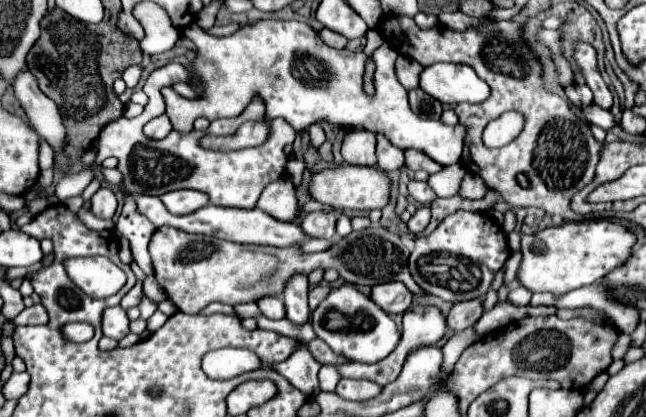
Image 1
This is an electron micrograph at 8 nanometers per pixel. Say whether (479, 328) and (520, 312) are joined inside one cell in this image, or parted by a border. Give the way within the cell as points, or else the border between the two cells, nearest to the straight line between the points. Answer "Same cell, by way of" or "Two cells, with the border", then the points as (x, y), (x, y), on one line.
Same cell, by way of (499, 315)

